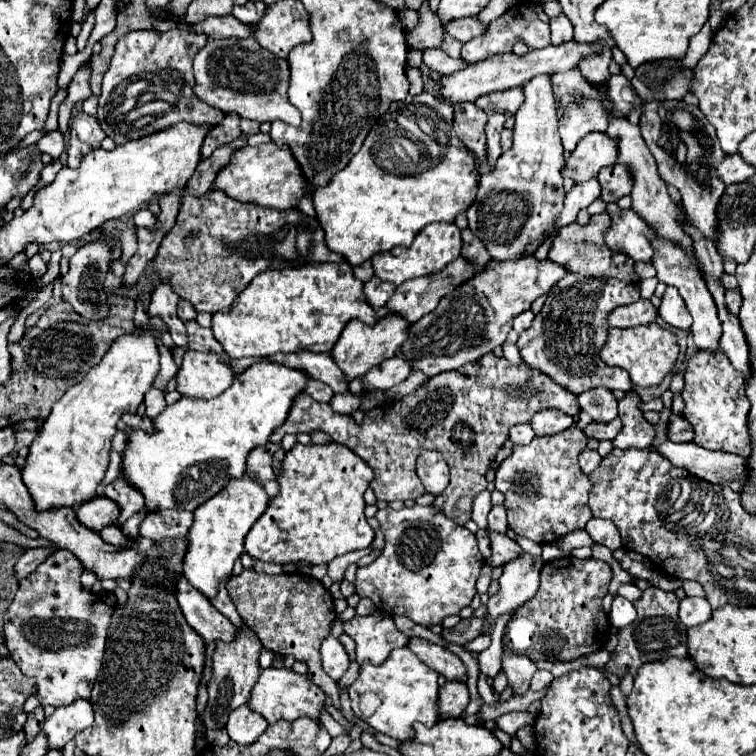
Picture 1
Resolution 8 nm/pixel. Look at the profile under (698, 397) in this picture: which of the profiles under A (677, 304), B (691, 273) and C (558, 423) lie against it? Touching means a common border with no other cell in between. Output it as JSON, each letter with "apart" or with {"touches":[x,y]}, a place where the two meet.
{"A":"apart","B":{"touches":[709,350]},"C":"apart"}

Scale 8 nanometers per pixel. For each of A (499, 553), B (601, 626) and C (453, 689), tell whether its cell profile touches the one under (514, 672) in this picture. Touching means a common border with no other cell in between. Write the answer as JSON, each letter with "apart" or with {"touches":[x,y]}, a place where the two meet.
{"A":"apart","B":{"touches":[520,655]},"C":"apart"}

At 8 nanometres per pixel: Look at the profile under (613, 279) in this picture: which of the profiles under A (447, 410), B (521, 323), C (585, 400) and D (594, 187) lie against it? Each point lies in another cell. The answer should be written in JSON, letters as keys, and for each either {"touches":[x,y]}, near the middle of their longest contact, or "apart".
{"A":{"touches":[550,379]},"B":{"touches":[530,325]},"C":{"touches":[592,388]},"D":{"touches":[566,225]}}

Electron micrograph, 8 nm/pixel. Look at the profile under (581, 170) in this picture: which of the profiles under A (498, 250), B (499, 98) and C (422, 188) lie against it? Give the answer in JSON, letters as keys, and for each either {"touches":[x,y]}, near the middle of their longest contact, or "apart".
{"A":{"touches":[562,169]},"B":"apart","C":"apart"}

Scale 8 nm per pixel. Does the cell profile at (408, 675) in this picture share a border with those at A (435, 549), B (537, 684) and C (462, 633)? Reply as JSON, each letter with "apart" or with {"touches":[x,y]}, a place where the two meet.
{"A":"apart","B":"apart","C":"apart"}

